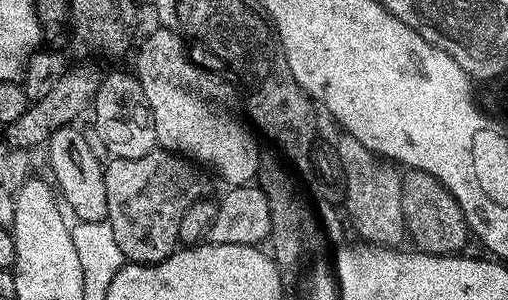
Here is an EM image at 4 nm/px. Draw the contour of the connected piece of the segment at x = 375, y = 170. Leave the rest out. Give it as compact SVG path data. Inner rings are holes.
M347 133L336 142L340 164L344 164L346 173L346 197L344 210L348 215L348 222L354 225L363 243L371 246L385 246L398 248L407 241L406 217L402 207L403 175L393 161L387 160L380 154L372 153L360 140L356 140Z

